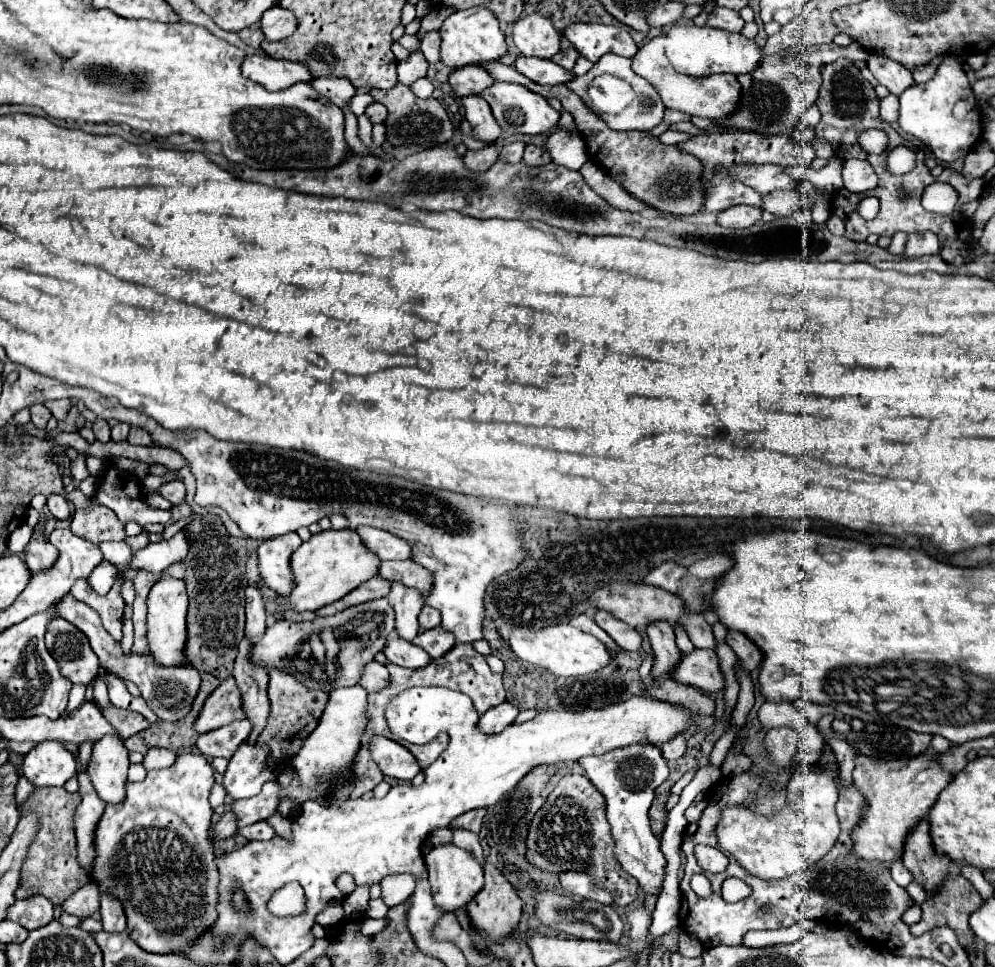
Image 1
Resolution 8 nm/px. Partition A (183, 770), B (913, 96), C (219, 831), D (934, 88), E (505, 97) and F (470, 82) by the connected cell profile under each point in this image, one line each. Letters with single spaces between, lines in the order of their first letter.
A
B D
C
E
F

